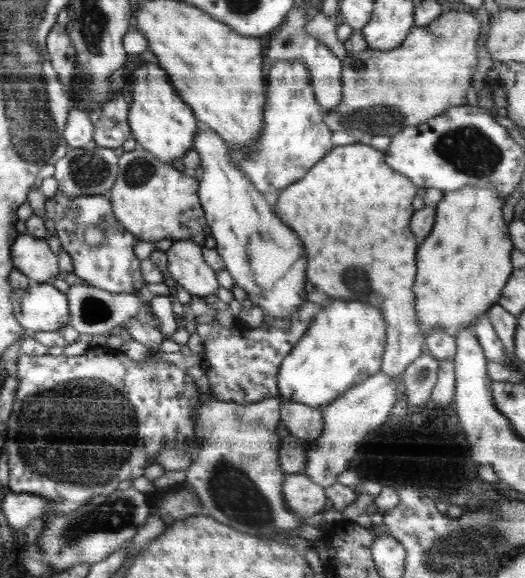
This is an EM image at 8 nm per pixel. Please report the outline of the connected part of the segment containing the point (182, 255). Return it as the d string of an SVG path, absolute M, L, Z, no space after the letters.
M191 240L173 241L166 252L167 275L171 276L191 295L206 297L219 287L216 271L202 256L202 247Z

